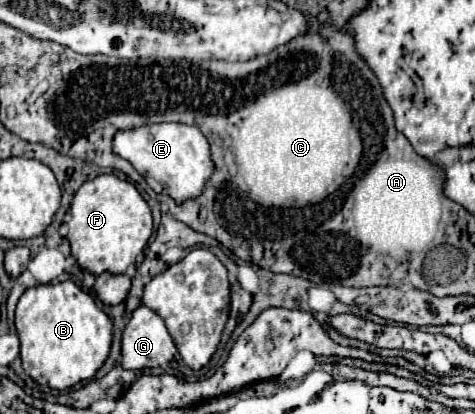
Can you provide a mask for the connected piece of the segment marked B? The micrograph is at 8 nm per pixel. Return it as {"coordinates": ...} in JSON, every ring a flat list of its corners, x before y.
{"coordinates":[[70,280,28,288,16,306,16,332,20,338,20,358,24,372,40,386,50,386,54,390,66,390,94,378,94,374,106,362,112,344,112,320,96,306,90,294,80,290]]}

